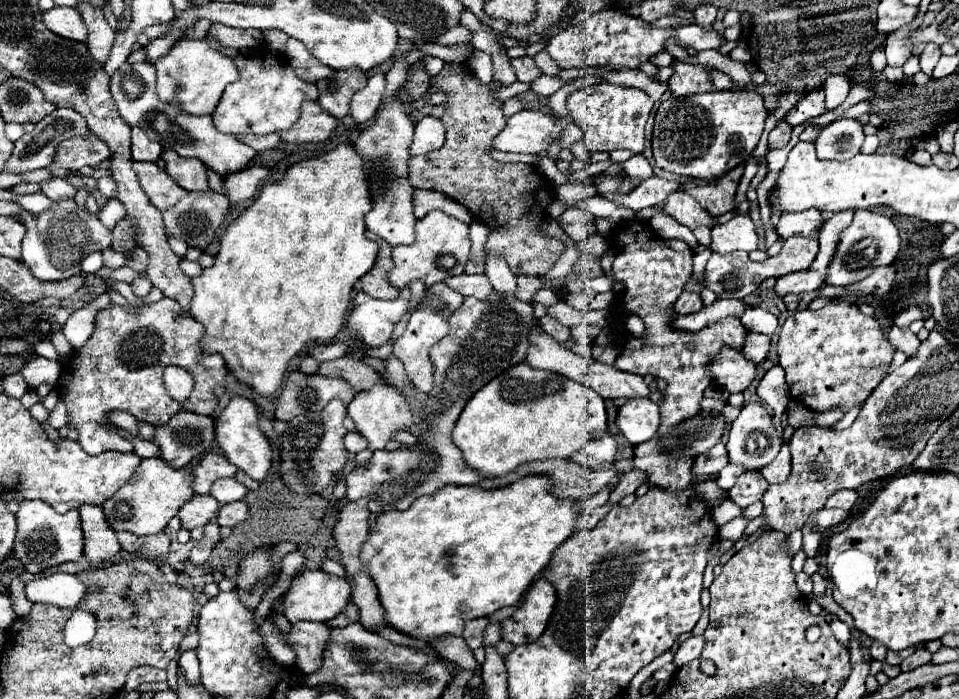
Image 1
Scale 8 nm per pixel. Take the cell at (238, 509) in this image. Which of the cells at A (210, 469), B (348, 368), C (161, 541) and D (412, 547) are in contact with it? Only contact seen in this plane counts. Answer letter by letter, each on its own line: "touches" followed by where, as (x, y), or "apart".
A: apart
B: apart
C: apart
D: apart

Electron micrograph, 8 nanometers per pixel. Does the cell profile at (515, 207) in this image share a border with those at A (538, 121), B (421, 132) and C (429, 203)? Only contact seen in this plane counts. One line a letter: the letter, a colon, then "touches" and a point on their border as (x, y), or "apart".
A: touches (498, 133)
B: touches (439, 147)
C: touches (448, 197)

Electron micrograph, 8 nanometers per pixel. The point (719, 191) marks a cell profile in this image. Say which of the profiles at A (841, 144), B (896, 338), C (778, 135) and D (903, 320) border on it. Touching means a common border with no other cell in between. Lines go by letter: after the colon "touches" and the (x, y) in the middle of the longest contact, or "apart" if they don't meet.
A: apart
B: apart
C: apart
D: apart

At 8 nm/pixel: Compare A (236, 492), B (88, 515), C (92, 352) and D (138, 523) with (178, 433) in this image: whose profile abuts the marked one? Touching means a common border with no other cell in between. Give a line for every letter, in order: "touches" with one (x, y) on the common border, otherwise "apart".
A: apart
B: apart
C: touches (186, 411)
D: touches (171, 465)

